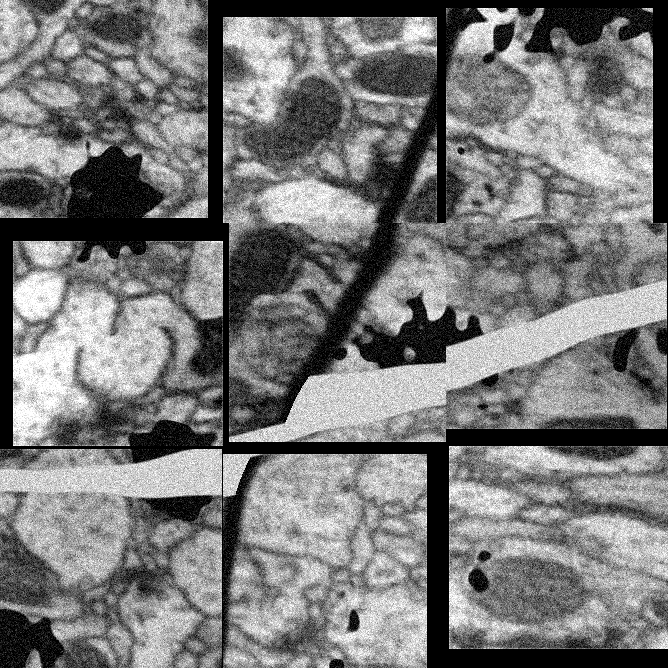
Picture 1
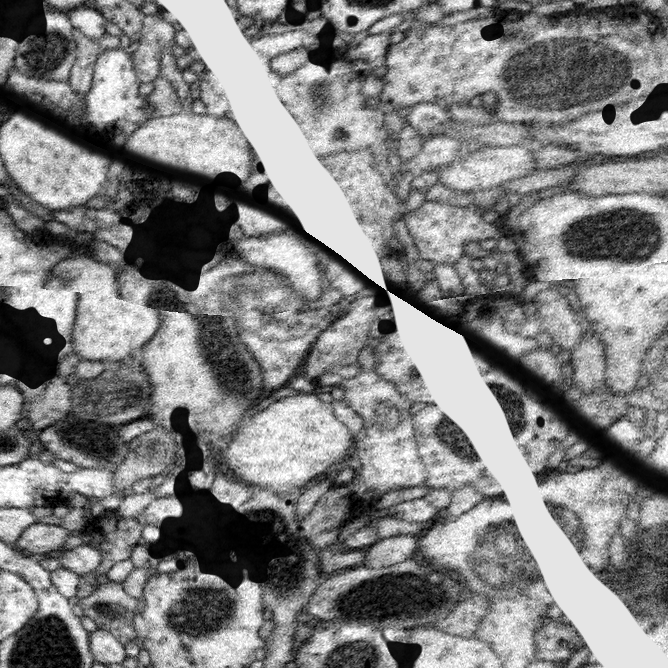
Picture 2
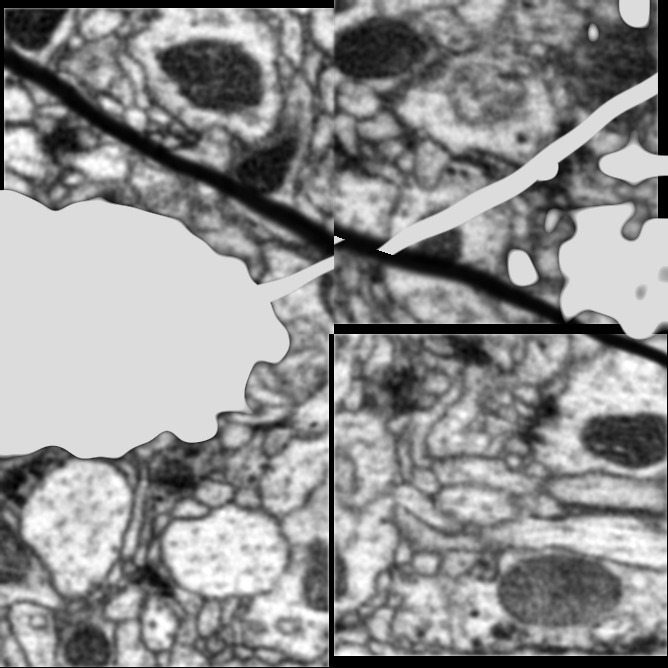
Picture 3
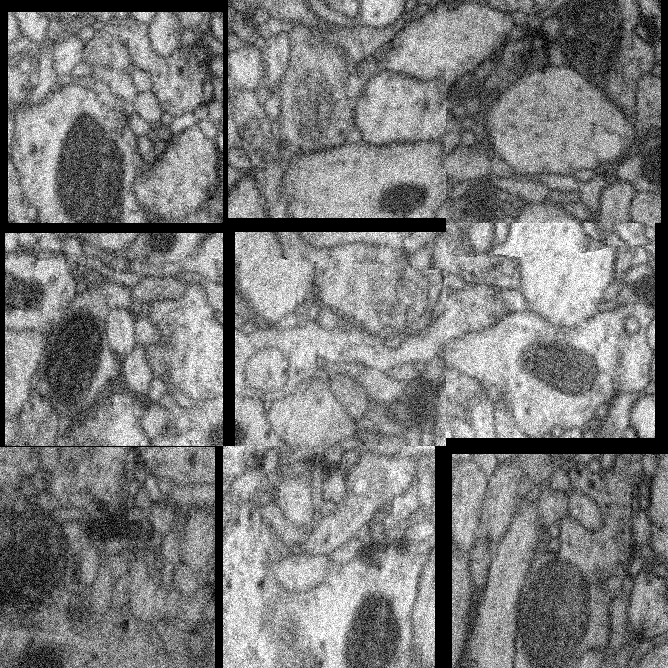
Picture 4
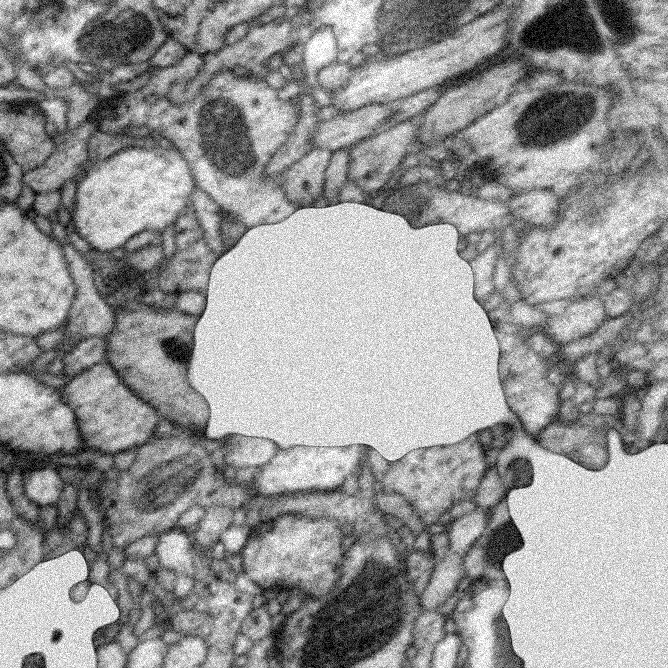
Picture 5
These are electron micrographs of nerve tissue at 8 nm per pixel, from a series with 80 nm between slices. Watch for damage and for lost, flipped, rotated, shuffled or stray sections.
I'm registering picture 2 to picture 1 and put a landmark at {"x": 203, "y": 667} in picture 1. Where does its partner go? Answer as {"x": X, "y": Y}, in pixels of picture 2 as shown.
{"x": 159, "y": 64}

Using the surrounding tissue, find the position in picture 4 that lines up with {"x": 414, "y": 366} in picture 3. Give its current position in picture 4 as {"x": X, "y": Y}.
{"x": 398, "y": 427}

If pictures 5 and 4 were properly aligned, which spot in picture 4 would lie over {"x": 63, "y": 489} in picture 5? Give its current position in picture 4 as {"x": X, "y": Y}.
{"x": 372, "y": 21}

